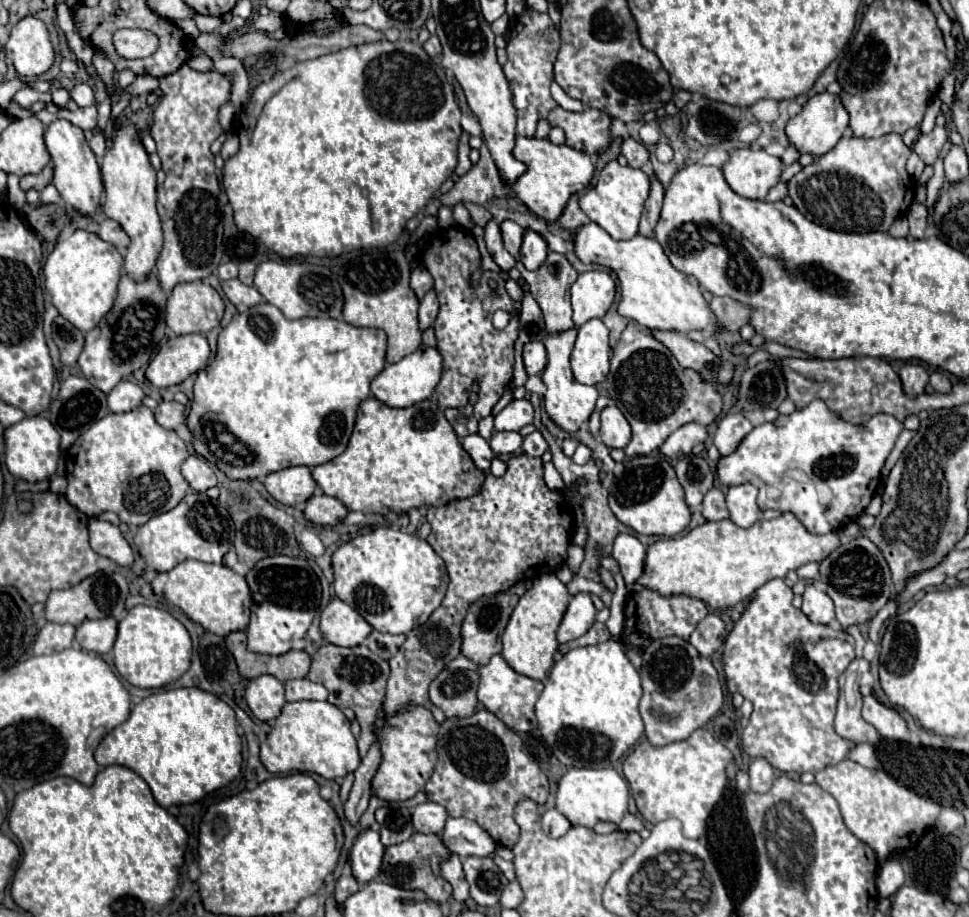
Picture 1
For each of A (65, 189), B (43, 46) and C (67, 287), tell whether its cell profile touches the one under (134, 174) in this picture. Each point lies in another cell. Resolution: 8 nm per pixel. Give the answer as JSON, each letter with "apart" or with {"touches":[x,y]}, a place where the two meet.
{"A":{"touches":[103,186]},"B":"apart","C":{"touches":[124,261]}}

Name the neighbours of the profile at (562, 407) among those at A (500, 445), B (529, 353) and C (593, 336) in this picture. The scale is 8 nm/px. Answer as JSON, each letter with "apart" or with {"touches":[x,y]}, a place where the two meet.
{"A":"apart","B":{"touches":[546,357]},"C":{"touches":[571,367]}}

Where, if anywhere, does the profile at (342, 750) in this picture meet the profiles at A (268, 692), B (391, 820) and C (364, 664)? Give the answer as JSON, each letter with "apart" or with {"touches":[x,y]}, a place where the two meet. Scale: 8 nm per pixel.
{"A":{"touches":[280,712]},"B":"apart","C":{"touches":[358,748]}}

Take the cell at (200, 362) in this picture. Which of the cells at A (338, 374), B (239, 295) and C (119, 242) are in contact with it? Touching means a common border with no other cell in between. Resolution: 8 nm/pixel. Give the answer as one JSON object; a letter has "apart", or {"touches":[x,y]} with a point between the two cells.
{"A":{"touches":[203,368]},"B":"apart","C":"apart"}

